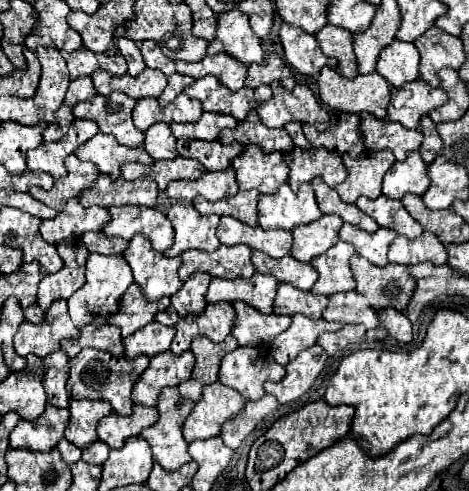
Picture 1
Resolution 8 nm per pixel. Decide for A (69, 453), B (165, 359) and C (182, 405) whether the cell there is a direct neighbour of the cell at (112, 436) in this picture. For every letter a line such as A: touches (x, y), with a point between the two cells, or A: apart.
A: apart
B: touches (145, 405)
C: touches (154, 422)

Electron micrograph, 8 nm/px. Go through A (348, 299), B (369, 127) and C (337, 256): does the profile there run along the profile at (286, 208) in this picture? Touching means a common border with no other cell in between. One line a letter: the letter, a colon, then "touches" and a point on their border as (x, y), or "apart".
A: apart
B: apart
C: apart

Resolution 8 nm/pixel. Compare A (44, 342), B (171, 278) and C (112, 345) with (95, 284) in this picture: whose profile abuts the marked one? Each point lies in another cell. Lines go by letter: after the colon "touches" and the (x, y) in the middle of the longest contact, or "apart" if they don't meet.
A: touches (70, 316)
B: touches (129, 266)
C: touches (93, 325)

